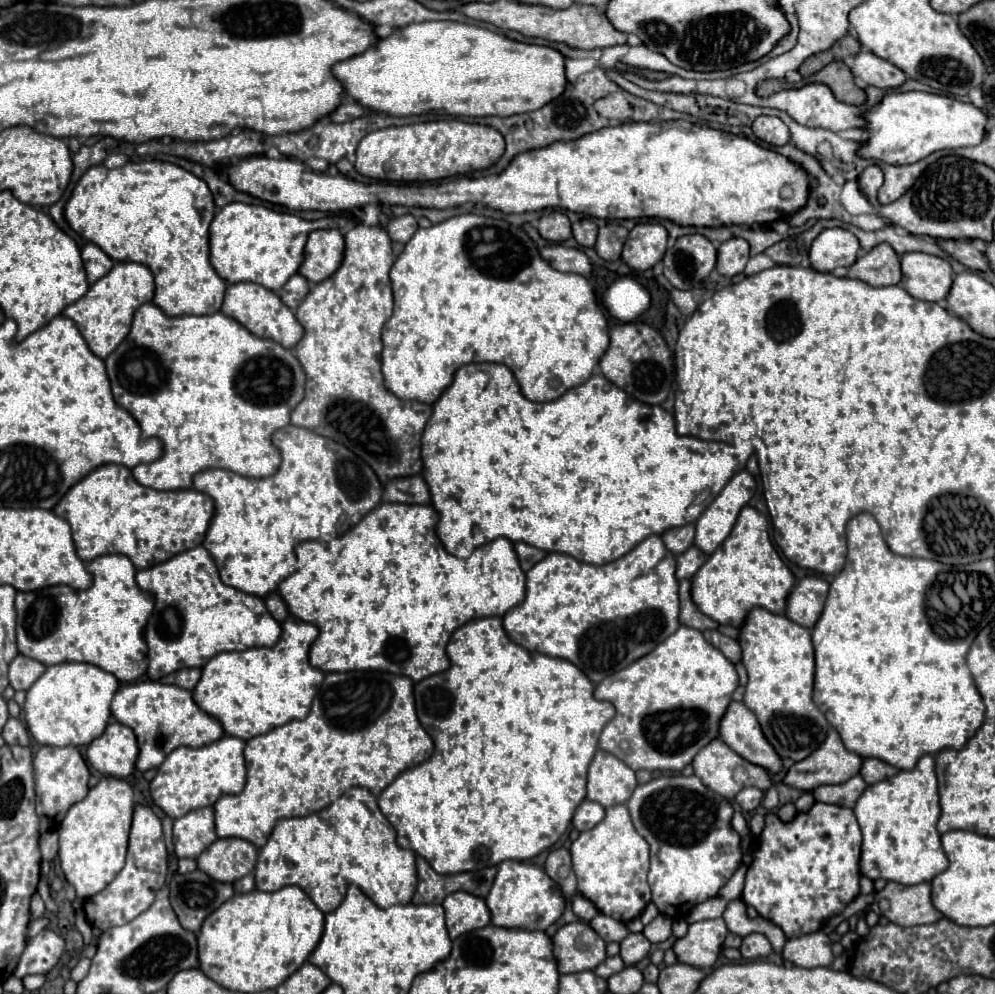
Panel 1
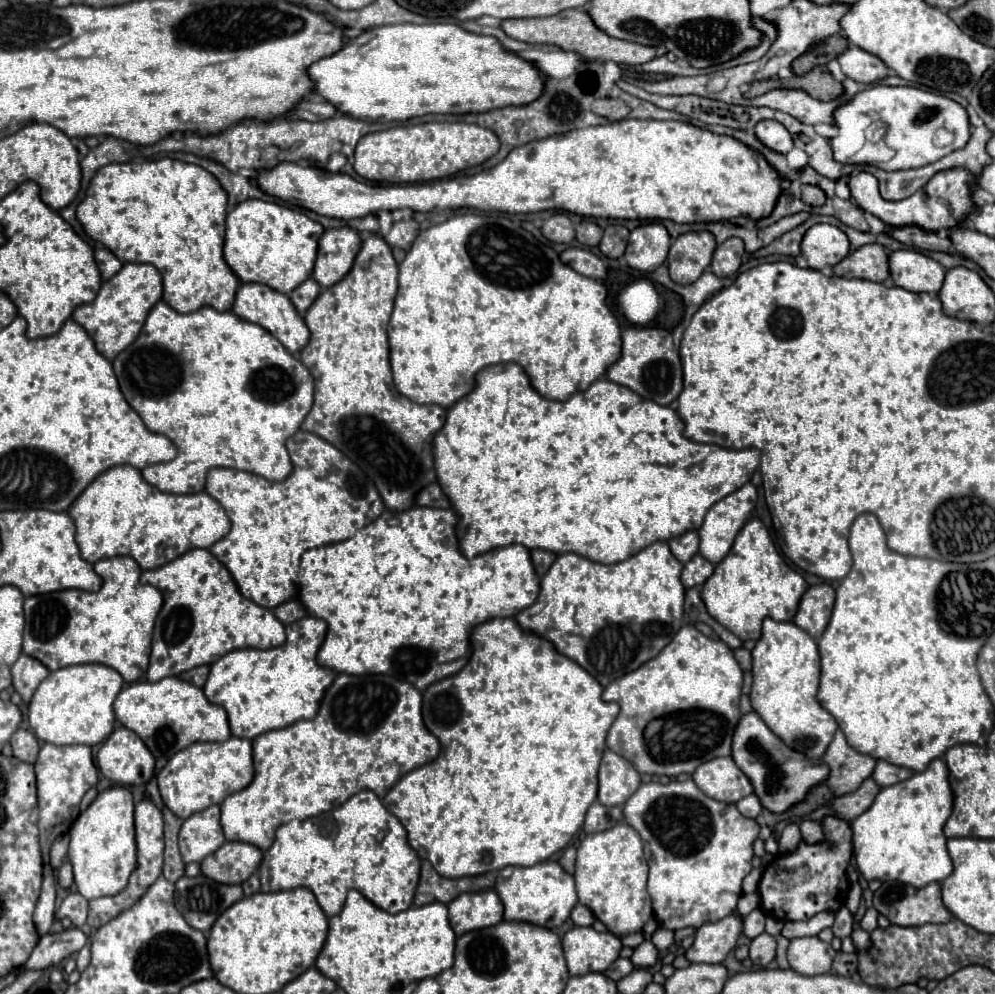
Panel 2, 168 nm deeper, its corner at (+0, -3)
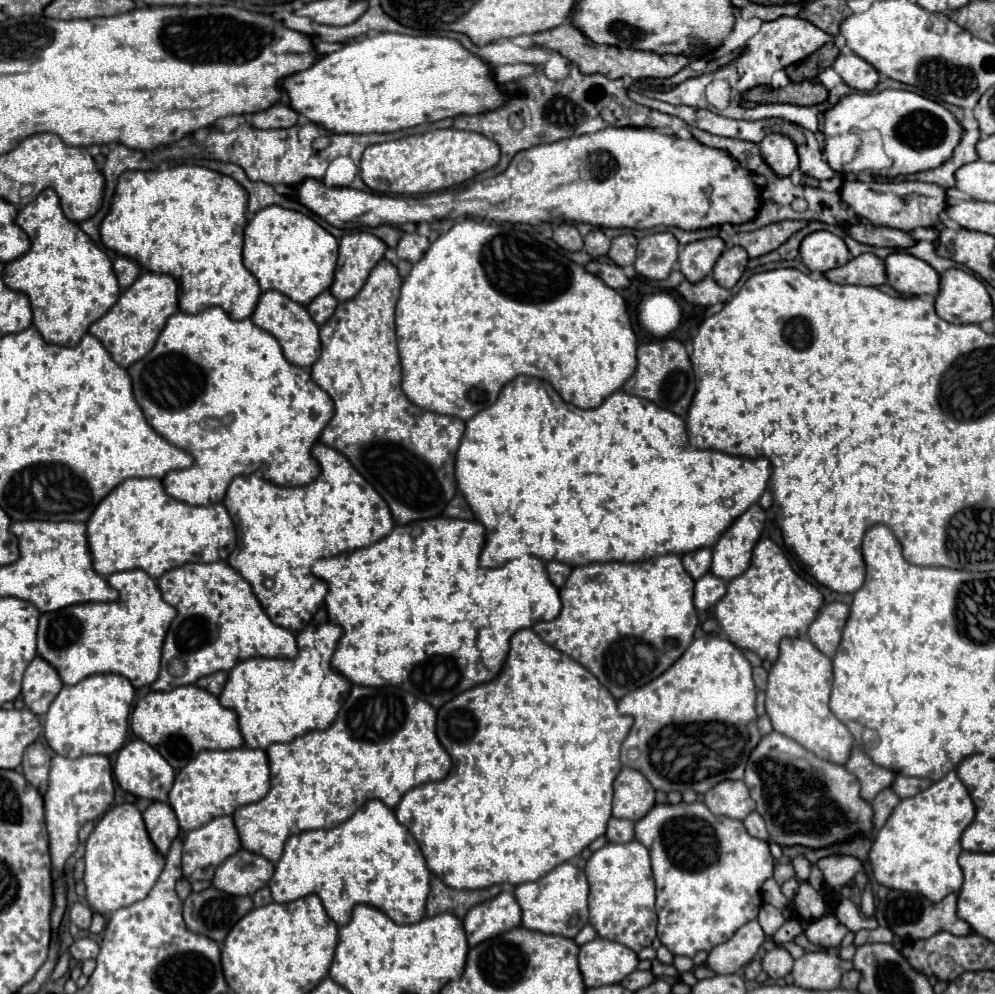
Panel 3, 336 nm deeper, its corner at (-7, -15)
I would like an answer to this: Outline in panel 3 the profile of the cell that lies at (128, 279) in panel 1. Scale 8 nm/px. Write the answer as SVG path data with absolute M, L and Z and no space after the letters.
M144 271L128 289L122 291L116 305L90 325L90 333L102 341L112 359L120 367L130 367L142 359L156 343L160 331L164 329L170 315L178 311L178 283L172 275L160 275Z

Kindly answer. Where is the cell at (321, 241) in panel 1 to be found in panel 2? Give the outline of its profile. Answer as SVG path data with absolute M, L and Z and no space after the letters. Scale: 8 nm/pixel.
M349 227L327 229L319 239L317 259L313 267L313 279L323 287L331 287L341 281L353 265L359 249L359 235Z

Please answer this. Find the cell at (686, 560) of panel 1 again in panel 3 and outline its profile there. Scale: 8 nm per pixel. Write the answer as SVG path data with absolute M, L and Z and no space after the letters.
M706 573L704 577L700 577L696 581L696 589L694 589L696 609L700 609L700 611L712 609L726 595L726 587L728 587L726 581L712 573Z

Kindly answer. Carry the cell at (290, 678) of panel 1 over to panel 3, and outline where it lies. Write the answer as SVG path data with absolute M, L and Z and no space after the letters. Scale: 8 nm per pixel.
M310 623L298 633L298 655L294 659L254 657L230 671L220 703L238 713L246 747L268 749L272 743L286 743L332 725L346 693L352 689L352 683L330 667L340 637L340 625Z

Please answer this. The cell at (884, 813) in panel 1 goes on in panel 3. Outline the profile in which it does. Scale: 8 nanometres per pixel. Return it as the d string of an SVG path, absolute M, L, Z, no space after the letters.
M950 771L918 795L902 799L872 843L870 863L874 879L888 889L920 893L934 903L950 893L958 893L962 887L962 869L958 865L958 855L962 853L960 837L974 821L974 815L972 797L956 771Z

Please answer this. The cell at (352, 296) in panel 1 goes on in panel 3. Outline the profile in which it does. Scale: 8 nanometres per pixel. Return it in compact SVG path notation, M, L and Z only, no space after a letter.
M382 259L370 273L362 291L350 299L338 303L334 315L320 327L322 355L312 367L312 379L332 397L334 417L322 431L320 441L348 457L356 471L382 495L388 503L394 523L406 525L420 519L440 517L444 507L456 495L456 451L464 435L466 423L458 417L438 415L422 411L414 405L400 387L400 357L394 331L394 309L400 297L402 279L396 267Z

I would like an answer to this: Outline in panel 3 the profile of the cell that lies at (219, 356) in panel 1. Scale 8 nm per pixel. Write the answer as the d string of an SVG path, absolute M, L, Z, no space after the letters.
M210 307L196 315L178 311L168 319L154 349L136 361L128 373L134 383L134 397L152 429L194 457L192 467L162 479L166 493L174 499L190 505L220 503L234 477L250 475L250 469L254 473L262 465L270 481L282 487L308 485L320 475L312 447L334 415L332 397L310 379L310 371L288 363L280 343L250 319L234 321L222 307Z

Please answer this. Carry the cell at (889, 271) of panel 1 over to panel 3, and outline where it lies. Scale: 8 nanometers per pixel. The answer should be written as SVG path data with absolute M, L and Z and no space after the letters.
M864 253L858 255L854 259L850 259L848 263L844 263L842 267L830 269L824 273L826 279L840 283L840 285L882 285L886 281L886 269L884 269L884 261L872 253Z

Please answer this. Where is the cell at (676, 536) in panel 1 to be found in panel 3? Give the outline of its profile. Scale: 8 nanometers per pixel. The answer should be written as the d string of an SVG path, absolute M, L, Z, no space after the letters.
M698 549L698 551L686 553L682 561L684 561L686 571L692 575L692 579L700 579L700 575L706 575L710 571L712 549Z

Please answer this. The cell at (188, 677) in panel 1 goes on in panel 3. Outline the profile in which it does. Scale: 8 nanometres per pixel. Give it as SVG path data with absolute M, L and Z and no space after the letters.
M218 671L218 673L212 673L212 675L202 677L196 685L198 687L204 687L206 691L212 691L212 695L220 695L220 691L226 685L226 679L228 679L228 673L226 671Z

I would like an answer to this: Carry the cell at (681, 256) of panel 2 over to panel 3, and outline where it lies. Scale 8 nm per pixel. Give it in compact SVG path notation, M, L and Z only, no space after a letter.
M710 237L710 239L700 239L694 243L688 243L680 251L678 267L686 275L688 281L696 283L712 271L716 259L722 255L724 249L726 249L726 245L720 237Z

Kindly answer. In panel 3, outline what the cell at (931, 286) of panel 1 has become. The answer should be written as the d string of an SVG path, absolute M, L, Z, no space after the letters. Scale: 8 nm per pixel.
M894 251L884 259L886 279L892 289L904 295L936 295L940 275L922 259Z

